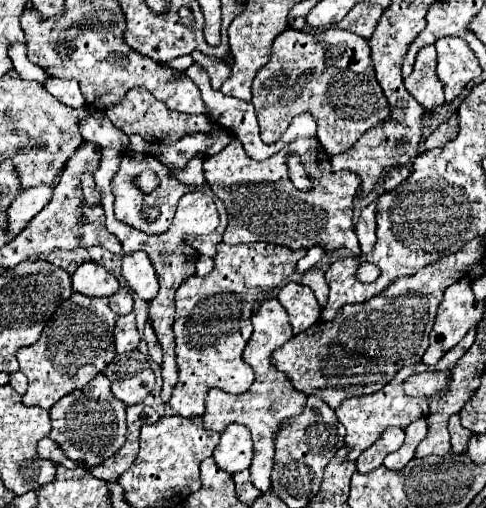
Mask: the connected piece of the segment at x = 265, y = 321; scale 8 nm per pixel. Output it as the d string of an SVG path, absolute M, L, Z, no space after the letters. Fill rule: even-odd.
M277 299L265 301L255 313L253 313L253 335L243 351L243 361L253 369L255 381L247 389L247 393L241 395L231 395L221 389L209 389L207 399L205 399L205 413L203 413L203 425L211 431L223 431L225 425L229 423L241 423L245 425L255 443L255 455L253 455L253 465L251 469L251 481L259 491L267 491L271 487L271 469L273 469L273 455L275 455L275 437L279 433L279 427L283 421L289 417L297 417L297 413L303 413L305 409L305 399L307 395L297 391L291 383L289 377L285 377L283 371L279 371L271 363L271 353L277 351L281 345L285 345L293 331L291 323L287 317L287 311L283 305L279 305Z

